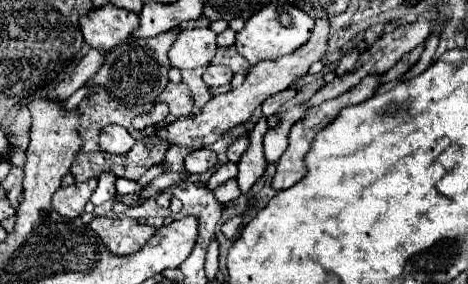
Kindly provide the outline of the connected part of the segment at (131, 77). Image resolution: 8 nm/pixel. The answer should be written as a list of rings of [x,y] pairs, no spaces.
[[[166,31],[166,33],[160,33],[150,39],[124,41],[122,45],[118,45],[116,49],[112,49],[106,55],[104,65],[98,69],[98,73],[94,73],[94,77],[86,85],[90,85],[90,87],[102,85],[112,97],[116,97],[118,101],[122,101],[124,105],[130,105],[130,107],[154,103],[156,97],[168,85],[168,71],[172,69],[172,65],[168,61],[168,49],[174,41],[176,41],[174,31]]]

